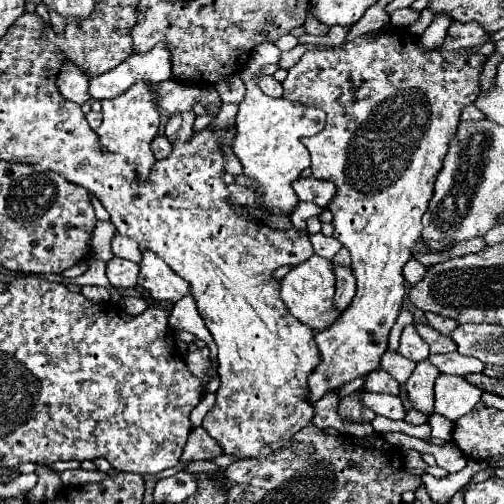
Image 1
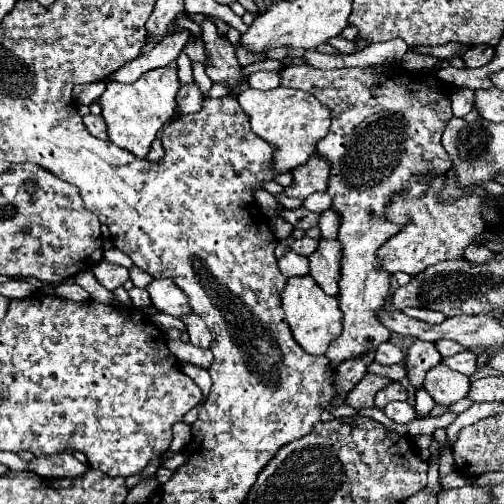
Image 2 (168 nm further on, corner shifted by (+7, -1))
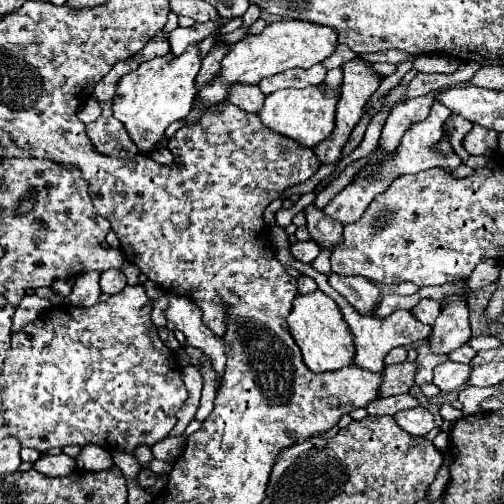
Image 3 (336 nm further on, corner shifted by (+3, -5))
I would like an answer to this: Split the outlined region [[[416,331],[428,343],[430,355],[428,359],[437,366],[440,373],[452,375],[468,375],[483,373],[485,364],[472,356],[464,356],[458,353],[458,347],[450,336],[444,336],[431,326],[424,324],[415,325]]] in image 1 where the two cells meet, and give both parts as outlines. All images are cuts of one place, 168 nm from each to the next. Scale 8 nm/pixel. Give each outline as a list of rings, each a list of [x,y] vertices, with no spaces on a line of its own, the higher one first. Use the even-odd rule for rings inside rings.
[[[424,324],[415,325],[416,331],[428,343],[430,347],[430,354],[445,354],[458,351],[455,341],[450,336],[444,336],[431,326]]]
[[[458,351],[445,354],[430,354],[428,359],[434,366],[437,366],[440,373],[452,375],[468,375],[483,373],[485,364],[472,356],[464,356]]]

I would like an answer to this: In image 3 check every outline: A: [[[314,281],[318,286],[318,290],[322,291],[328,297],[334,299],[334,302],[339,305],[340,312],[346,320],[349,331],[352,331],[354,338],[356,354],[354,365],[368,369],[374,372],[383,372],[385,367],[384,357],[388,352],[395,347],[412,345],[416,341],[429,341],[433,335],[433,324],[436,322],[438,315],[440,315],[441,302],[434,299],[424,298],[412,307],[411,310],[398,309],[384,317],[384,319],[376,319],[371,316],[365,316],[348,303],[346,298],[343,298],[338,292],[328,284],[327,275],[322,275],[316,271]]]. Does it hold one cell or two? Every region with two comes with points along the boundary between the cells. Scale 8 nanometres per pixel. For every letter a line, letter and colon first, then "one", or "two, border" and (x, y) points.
A: two, border (411, 310), (417, 318), (432, 326)

